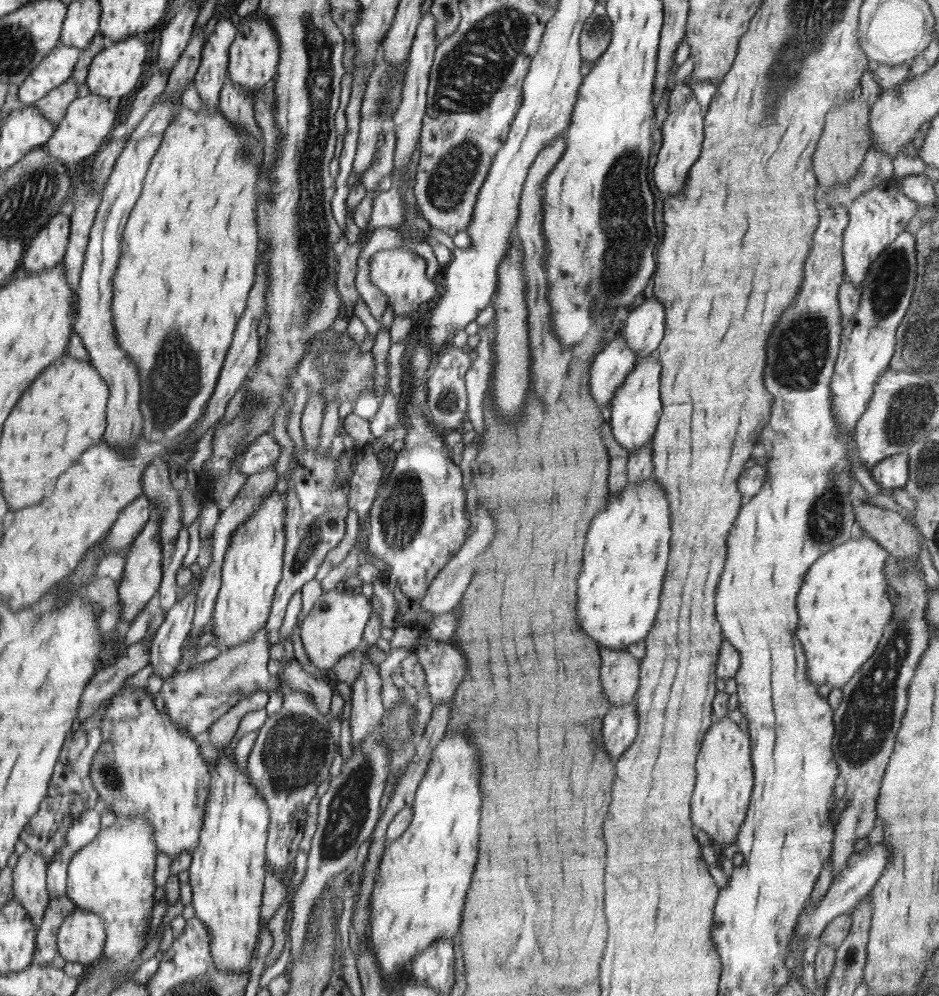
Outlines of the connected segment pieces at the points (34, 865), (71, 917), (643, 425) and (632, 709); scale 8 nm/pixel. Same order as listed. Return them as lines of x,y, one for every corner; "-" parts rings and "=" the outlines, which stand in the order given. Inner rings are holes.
27,850
22,853
14,870
14,898
28,911
38,932
49,902
47,886
48,862
42,853
=
76,907
59,926
57,949
66,962
94,964
102,958
106,944
106,923
90,910
=
656,352
637,359
632,370
624,379
623,385
611,398
611,407
606,414
607,419
611,424
614,438
629,452
632,452
632,449
644,446
646,441
655,433
662,414
662,401
659,391
662,369
=
636,701
624,706
611,706
603,719
602,739
605,751
617,760
631,746
638,731

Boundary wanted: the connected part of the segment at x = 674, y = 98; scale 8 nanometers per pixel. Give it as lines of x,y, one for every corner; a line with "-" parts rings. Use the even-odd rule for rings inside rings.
688,76
687,82
678,82
674,86
669,102
669,111
663,121
661,132
663,134
663,143
658,152
658,160
654,167
654,182
657,190
664,193
680,194
684,192
688,171
693,163
700,156
704,140
704,112
701,110
699,102
693,93
688,82
691,82
693,76

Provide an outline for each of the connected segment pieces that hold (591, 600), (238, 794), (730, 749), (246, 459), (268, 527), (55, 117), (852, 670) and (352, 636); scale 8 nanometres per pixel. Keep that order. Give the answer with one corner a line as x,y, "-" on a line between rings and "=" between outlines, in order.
652,476
639,483
626,483
618,498
610,498
608,504
591,520
583,552
583,566
577,580
577,621
581,629
598,647
626,650
629,644
644,641
653,627
660,606
660,595
667,571
671,537
671,518
669,502
663,486
=
226,747
217,749
216,766
209,770
211,783
209,786
208,806
203,818
203,828
199,834
198,846
192,852
189,866
189,881
192,887
195,916
208,929
211,957
213,964
223,973
239,973
252,960
253,952
260,942
260,905
262,904
262,890
264,884
264,862
270,817
266,802
260,798
260,792
253,785
250,776
246,775
236,763
234,755
226,754
=
727,716
714,719
704,735
695,764
695,788
690,804
692,824
704,830
718,849
726,849
737,839
745,821
754,790
751,740
740,730
739,724
=
272,432
261,434
237,460
240,474
246,478
270,468
282,454
282,446
=
272,489
270,494
253,515
232,533
221,566
221,587
213,610
212,632
218,635
218,642
228,649
246,642
266,626
273,596
282,576
286,502
282,501
276,489
=
70,78
56,89
52,89
42,100
36,101
34,106
39,108
44,118
58,124
64,118
70,103
78,97
78,89
76,81
=
853,535
844,544
821,554
808,569
797,594
799,621
796,638
803,644
806,676
810,684
817,687
827,685
832,690
843,688
879,647
894,610
893,602
886,593
889,584
885,575
885,560
888,557
889,552
870,536
=
339,588
323,591
318,602
302,621
300,629
308,660
318,669
320,675
322,671
325,675
328,670
332,672
340,658
361,647
363,632
372,611
371,599
366,598
360,591
352,592

